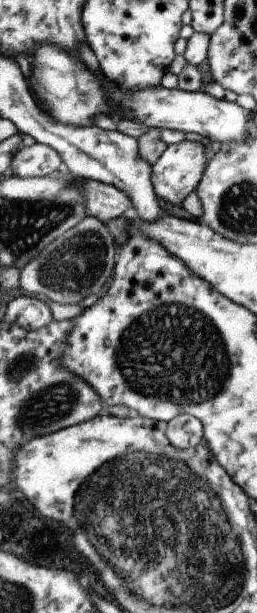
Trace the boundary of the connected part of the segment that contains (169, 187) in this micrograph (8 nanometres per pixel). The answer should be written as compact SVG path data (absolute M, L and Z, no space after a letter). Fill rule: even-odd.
M183 140L166 146L151 166L150 182L157 197L180 205L196 189L206 165L205 147Z

